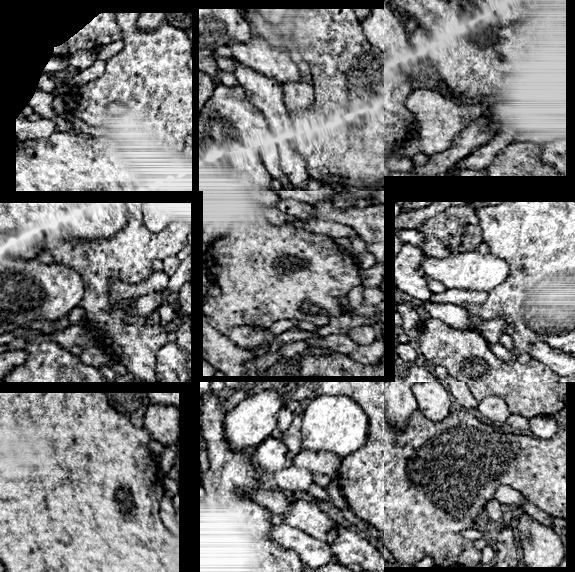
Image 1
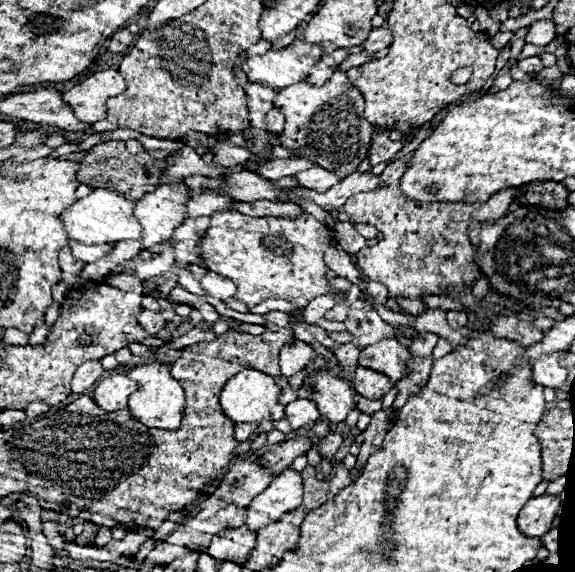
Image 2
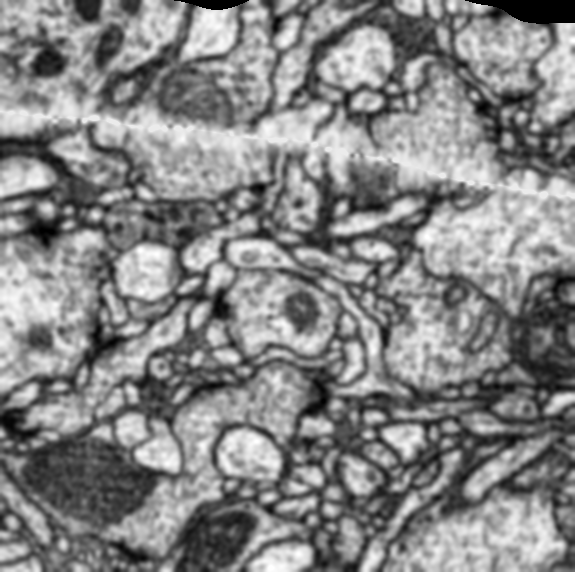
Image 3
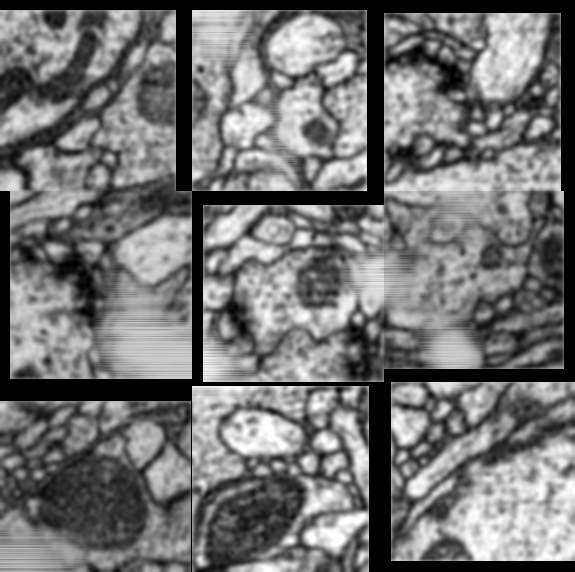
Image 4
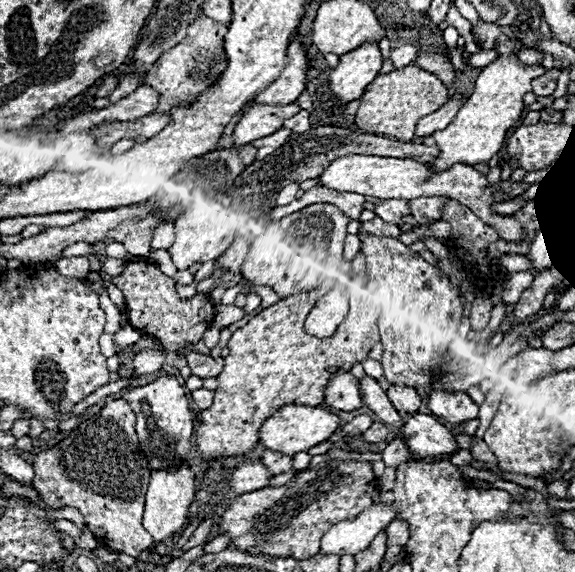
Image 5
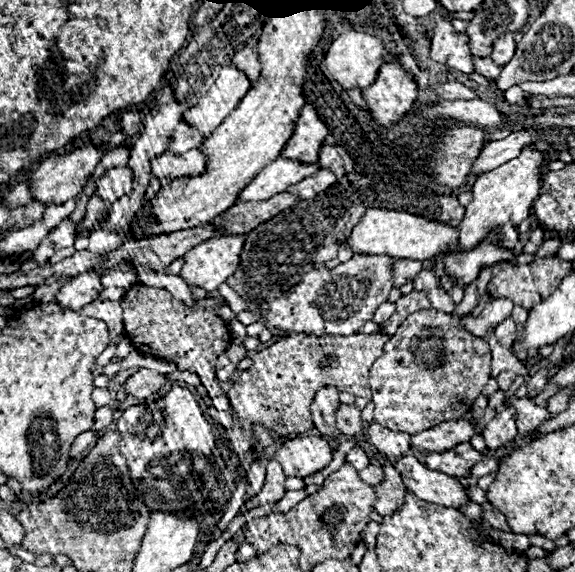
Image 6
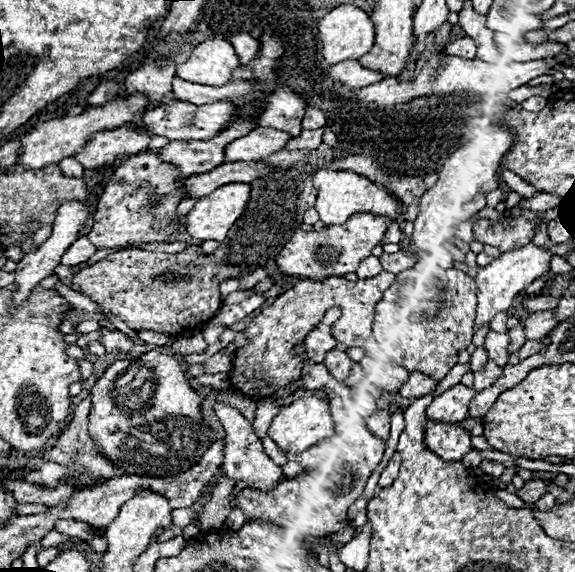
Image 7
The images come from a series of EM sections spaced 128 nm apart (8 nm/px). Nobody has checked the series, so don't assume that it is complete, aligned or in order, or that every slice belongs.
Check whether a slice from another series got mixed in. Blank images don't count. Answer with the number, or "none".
none

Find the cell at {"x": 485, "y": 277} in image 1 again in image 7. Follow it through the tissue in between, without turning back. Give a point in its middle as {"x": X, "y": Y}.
{"x": 214, "y": 214}

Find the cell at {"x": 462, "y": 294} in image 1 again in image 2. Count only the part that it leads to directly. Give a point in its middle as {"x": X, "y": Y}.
{"x": 70, "y": 266}

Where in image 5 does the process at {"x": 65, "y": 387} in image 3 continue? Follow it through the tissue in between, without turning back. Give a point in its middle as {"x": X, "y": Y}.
{"x": 10, "y": 413}

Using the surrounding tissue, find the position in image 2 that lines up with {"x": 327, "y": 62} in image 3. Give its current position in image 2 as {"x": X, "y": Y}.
{"x": 309, "y": 23}

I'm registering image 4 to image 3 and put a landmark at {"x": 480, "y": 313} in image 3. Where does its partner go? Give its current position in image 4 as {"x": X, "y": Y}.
{"x": 478, "y": 241}

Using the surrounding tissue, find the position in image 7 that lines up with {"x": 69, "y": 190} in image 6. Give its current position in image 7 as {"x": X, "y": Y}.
{"x": 34, "y": 165}

